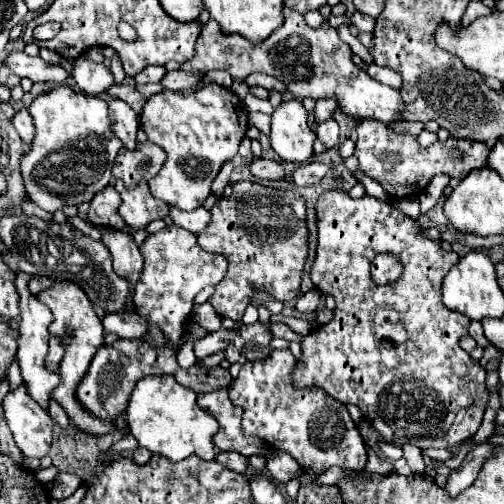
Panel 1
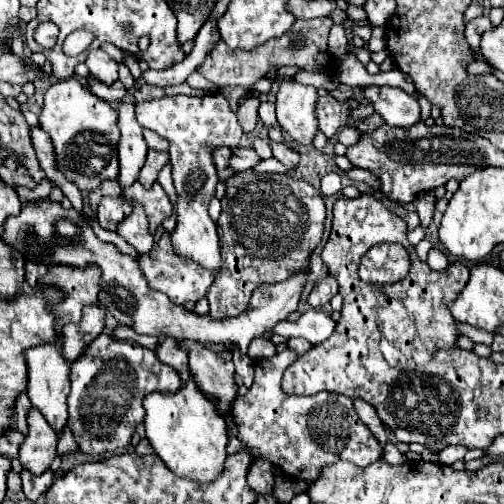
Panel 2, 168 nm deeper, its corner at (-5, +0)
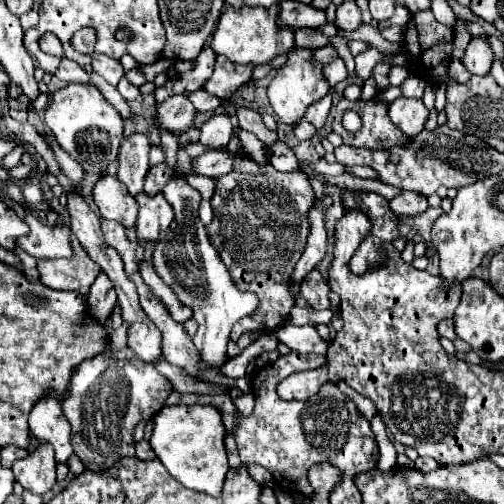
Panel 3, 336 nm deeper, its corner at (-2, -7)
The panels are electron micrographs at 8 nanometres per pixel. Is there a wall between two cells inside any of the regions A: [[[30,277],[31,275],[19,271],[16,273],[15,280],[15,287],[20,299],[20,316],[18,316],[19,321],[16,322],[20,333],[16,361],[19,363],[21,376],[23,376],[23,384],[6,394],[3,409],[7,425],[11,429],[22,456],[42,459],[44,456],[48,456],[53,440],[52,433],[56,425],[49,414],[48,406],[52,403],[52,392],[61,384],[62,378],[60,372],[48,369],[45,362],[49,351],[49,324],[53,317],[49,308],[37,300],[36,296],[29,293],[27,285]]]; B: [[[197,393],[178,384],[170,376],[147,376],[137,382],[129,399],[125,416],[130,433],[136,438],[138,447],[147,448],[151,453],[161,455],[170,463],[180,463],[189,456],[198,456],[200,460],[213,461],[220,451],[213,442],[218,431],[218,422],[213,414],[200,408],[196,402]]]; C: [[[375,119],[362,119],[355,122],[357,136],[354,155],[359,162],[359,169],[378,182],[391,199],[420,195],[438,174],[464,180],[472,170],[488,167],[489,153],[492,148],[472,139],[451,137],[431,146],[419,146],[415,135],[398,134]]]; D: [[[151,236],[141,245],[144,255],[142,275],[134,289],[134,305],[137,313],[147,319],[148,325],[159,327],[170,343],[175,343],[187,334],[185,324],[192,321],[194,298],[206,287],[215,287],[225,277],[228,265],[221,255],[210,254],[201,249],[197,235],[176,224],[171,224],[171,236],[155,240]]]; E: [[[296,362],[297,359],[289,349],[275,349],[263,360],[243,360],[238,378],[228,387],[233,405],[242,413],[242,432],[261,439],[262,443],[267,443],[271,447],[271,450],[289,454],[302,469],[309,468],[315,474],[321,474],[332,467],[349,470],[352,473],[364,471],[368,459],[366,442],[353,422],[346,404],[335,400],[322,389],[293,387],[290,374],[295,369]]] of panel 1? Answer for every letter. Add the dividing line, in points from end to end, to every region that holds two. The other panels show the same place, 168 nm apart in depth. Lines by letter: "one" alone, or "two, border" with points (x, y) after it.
A: two, border (23, 383), (25, 391), (47, 411)
B: one
C: one
D: one
E: one

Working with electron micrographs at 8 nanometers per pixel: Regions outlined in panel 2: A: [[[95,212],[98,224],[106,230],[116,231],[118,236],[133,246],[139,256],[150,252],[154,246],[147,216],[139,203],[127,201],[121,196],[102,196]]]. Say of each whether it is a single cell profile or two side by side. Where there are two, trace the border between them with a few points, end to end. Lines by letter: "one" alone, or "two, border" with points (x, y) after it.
A: two, border (128, 202), (131, 210), (115, 230)

